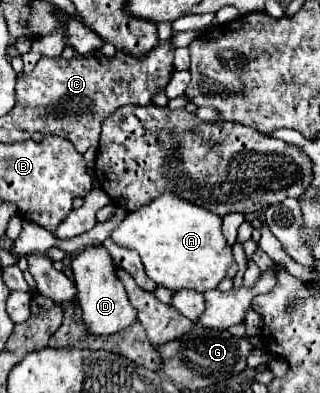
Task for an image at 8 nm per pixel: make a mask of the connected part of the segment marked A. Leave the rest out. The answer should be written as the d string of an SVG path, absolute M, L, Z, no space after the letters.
M170 193L136 213L128 213L110 237L116 245L138 251L148 277L172 291L194 289L204 293L216 289L234 261L232 247L222 235L222 219L208 213L208 209L180 201Z

